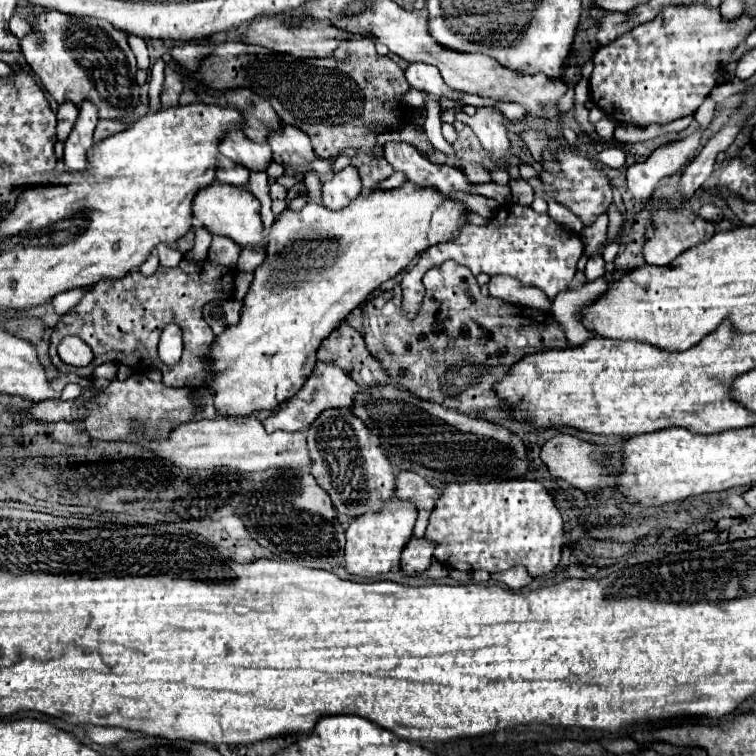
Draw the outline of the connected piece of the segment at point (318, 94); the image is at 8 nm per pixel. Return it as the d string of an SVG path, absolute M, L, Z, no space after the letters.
M353 39L341 43L335 53L355 53L355 57L349 57L347 61L335 57L297 59L291 55L271 53L259 45L219 43L213 47L213 55L201 63L199 77L201 83L211 85L213 93L249 87L253 93L267 97L285 123L299 127L311 137L311 145L319 157L339 157L347 147L357 149L359 153L351 161L359 169L363 187L373 189L377 183L393 175L393 167L385 159L371 157L377 135L365 133L365 129L375 121L381 121L389 131L409 125L413 109L403 103L409 83L393 59L381 57L375 51L373 41Z

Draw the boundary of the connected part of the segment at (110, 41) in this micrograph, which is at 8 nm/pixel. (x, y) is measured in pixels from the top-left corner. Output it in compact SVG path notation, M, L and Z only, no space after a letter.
M51 9L37 15L33 33L21 39L21 53L57 103L69 99L81 105L81 101L89 99L99 107L101 119L133 123L133 109L139 105L139 85L135 81L135 53L127 39L127 33L117 31L103 19L75 17Z

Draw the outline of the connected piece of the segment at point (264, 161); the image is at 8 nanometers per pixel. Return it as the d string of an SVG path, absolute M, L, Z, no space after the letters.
M233 129L219 143L219 151L247 167L249 171L265 171L271 163L271 149L267 143L253 143L243 135L243 131Z

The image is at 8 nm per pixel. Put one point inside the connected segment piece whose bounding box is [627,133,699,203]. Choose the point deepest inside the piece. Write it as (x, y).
(641, 177)

